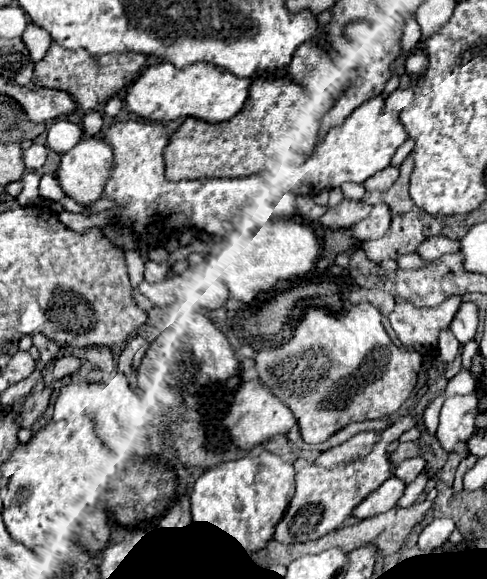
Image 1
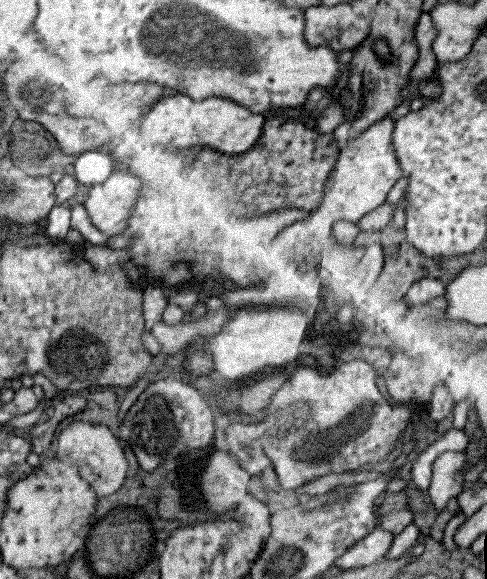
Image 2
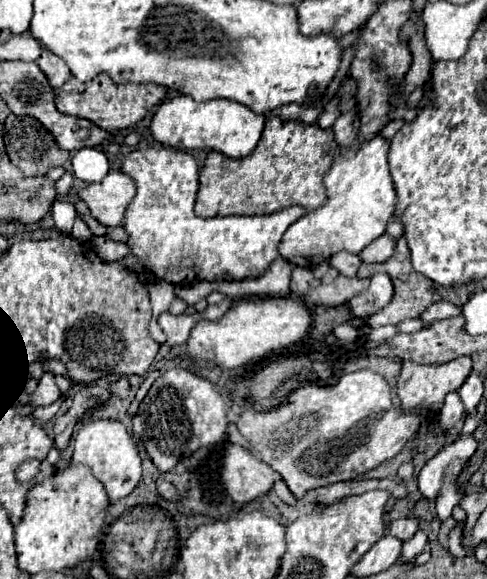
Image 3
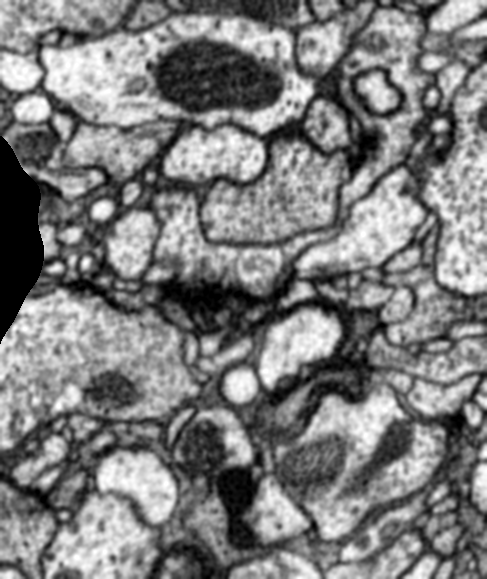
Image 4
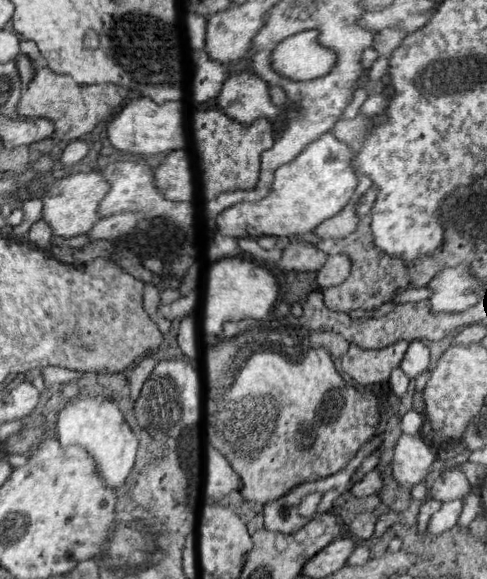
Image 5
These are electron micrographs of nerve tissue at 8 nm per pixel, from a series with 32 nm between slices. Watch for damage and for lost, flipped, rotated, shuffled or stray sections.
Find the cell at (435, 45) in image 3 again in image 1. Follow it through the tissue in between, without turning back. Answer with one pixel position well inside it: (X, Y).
(440, 4)

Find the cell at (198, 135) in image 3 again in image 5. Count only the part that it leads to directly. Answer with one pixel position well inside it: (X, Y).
(147, 128)

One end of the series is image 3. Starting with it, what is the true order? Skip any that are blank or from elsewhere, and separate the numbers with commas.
3, 2, 1, 4, 5

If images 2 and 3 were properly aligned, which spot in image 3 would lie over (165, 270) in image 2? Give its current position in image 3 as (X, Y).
(169, 266)

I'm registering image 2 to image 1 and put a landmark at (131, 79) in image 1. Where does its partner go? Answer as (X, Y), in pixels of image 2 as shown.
(145, 108)

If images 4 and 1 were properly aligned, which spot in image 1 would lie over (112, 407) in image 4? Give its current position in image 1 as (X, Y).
(72, 330)

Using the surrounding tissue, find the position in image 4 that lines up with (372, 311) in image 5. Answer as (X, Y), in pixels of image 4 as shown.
(436, 345)

